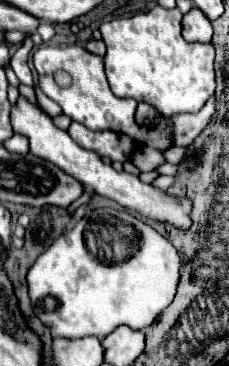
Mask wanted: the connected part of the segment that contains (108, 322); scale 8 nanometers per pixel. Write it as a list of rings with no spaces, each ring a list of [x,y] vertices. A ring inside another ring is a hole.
[[[94,209],[86,213],[72,229],[64,231],[52,245],[38,257],[38,261],[28,271],[28,287],[30,297],[56,297],[60,307],[56,311],[40,311],[40,319],[44,325],[52,327],[52,337],[106,337],[118,325],[130,325],[134,329],[144,329],[152,325],[152,321],[172,303],[178,283],[180,283],[180,267],[182,259],[176,247],[162,237],[156,229],[152,229],[142,219],[126,213],[124,209]],[[106,243],[112,249],[120,249],[120,261],[112,259],[104,253],[94,253],[92,249],[106,249]]]

